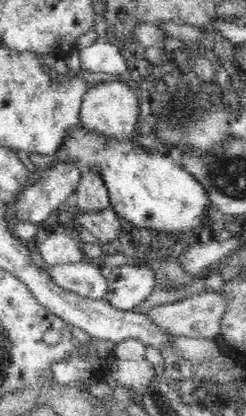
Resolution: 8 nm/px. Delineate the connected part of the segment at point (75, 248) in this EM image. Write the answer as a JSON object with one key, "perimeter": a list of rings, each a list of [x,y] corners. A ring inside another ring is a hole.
{"perimeter":[[[53,232],[40,244],[37,244],[45,263],[50,267],[63,263],[78,263],[86,260],[81,250],[81,241],[69,233]]]}

